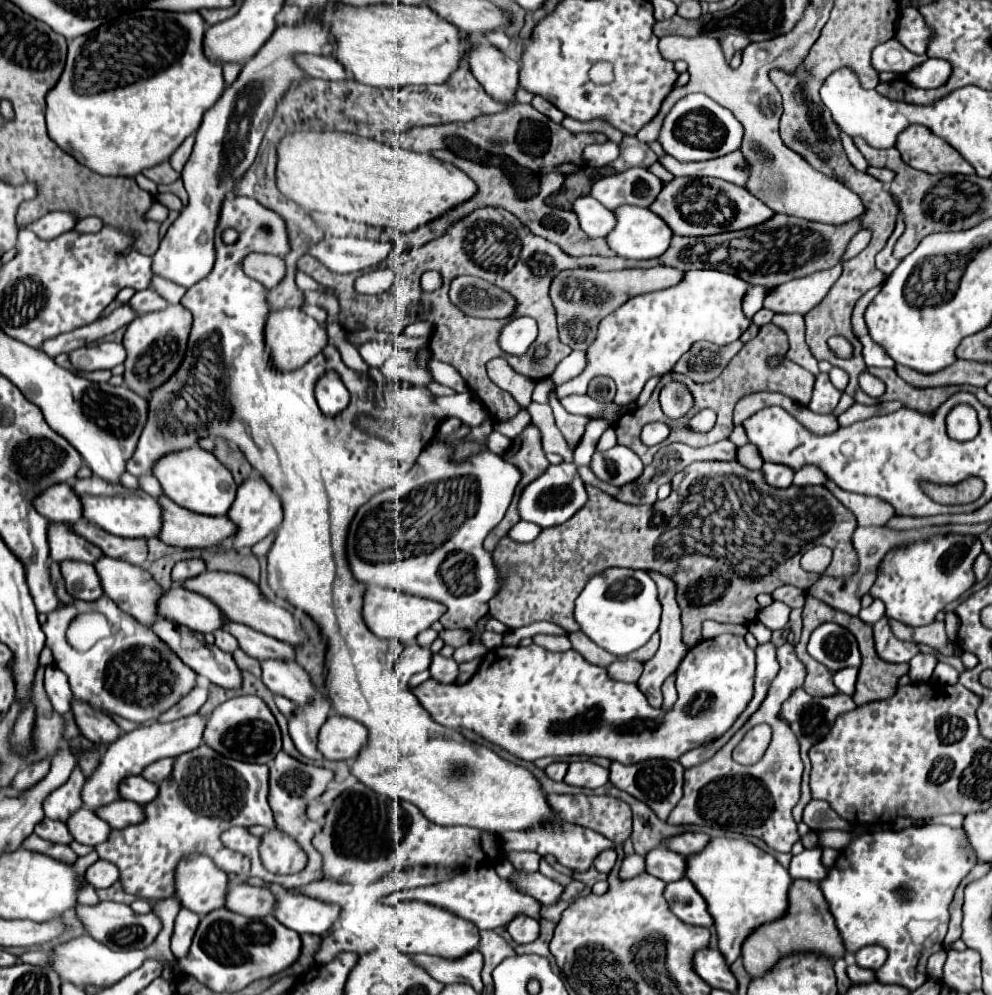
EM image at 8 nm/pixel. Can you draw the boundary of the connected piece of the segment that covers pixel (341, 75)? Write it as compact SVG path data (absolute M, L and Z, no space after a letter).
M297 55L295 59L299 67L315 79L325 79L325 81L345 81L347 73L341 63L333 57L321 57L321 55Z

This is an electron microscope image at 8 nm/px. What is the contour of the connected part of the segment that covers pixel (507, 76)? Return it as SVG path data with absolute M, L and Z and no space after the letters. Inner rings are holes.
M481 43L469 53L469 69L483 89L497 101L509 107L519 89L519 63L495 49L491 43Z

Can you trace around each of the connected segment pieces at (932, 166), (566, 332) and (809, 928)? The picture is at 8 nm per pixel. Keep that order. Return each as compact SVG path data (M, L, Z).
M909 127L903 131L897 149L907 165L925 173L975 173L951 145L931 135L925 127Z
M657 265L651 269L625 269L625 271L609 271L601 273L595 269L573 269L557 275L551 285L551 299L557 309L557 325L559 339L571 349L587 349L597 337L597 325L603 317L607 317L613 309L627 303L627 299L651 291L669 289L675 283L681 283L685 271L677 271L673 267Z
M803 879L793 881L789 889L787 915L779 921L759 927L755 933L749 935L749 939L743 945L743 965L751 977L763 977L769 969L775 967L777 961L793 953L817 953L829 959L839 959L847 955L847 947L837 931L835 919L829 911L829 903L825 903L819 885Z

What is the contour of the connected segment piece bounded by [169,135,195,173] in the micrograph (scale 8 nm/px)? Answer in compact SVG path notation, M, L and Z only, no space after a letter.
M189 135L183 143L181 143L181 147L171 155L171 159L169 159L169 163L171 163L171 167L175 169L175 171L179 171L181 173L181 169L183 169L183 165L187 163L187 159L189 159L189 155L191 155L191 149L193 149L193 143L195 143L195 135Z

